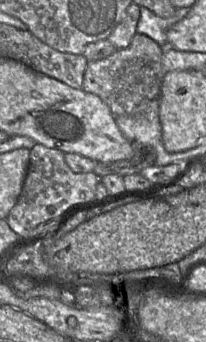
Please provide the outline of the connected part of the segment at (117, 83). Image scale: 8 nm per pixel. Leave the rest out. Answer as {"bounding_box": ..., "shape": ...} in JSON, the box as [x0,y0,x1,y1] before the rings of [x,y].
{"bounding_box":[82,33,166,120],"shape":[[[136,33],[127,47],[117,49],[104,59],[88,61],[82,89],[99,96],[108,105],[115,120],[116,116],[128,116],[142,111],[150,101],[160,97],[166,74],[162,67],[165,48],[149,36]]]}

